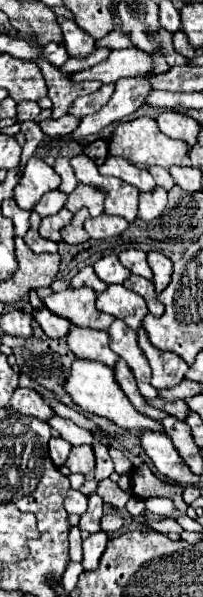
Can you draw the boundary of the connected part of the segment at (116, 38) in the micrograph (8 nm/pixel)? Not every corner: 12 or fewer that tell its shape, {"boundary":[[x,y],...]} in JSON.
{"boundary":[[118,29],[96,41],[96,49],[124,49],[130,39],[122,37]]}

